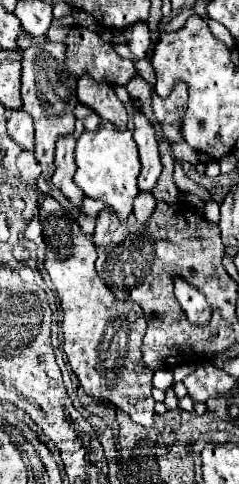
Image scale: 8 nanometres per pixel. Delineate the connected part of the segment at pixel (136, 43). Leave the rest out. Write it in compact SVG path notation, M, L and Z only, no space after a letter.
M135 22L135 24L129 24L125 30L123 30L123 36L127 40L127 46L129 50L135 54L135 58L145 58L145 52L149 48L149 28L145 22Z

